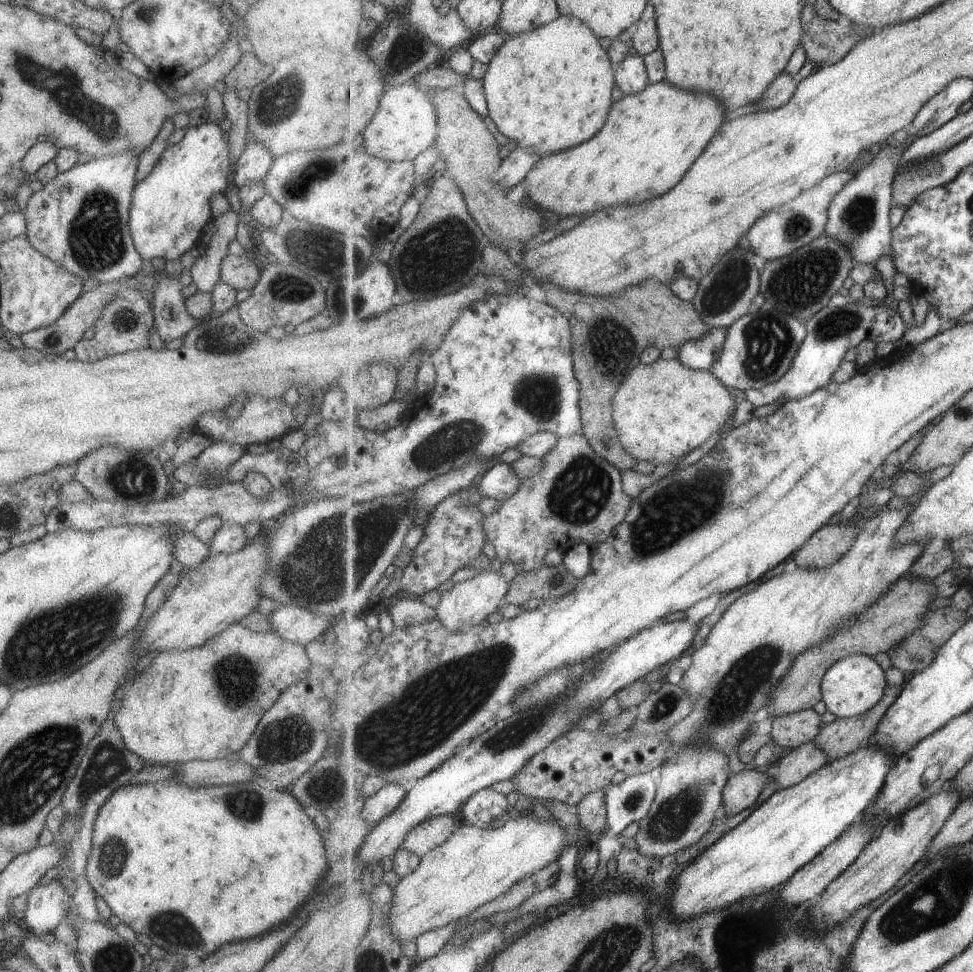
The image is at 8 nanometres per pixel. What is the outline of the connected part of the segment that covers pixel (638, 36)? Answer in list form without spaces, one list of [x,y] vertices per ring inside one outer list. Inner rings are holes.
[[[649,3],[644,15],[636,22],[636,31],[632,35],[631,46],[640,55],[651,54],[660,48],[660,32],[657,24],[656,8]]]

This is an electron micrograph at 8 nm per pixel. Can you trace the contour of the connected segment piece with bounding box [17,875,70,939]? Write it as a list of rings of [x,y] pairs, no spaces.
[[[46,877],[28,892],[27,908],[18,921],[37,939],[43,934],[51,934],[61,924],[70,901],[63,886],[53,878]]]

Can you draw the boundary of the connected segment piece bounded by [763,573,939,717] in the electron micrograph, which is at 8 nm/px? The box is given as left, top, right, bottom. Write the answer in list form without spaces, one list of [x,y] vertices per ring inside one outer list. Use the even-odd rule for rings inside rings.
[[[910,573],[905,575],[885,596],[881,596],[881,600],[877,600],[877,604],[873,604],[873,608],[869,608],[869,612],[865,612],[857,620],[857,624],[849,624],[849,628],[841,628],[841,632],[837,632],[833,640],[825,640],[825,644],[807,648],[804,655],[797,656],[797,662],[793,664],[785,680],[781,680],[780,686],[769,696],[769,704],[767,704],[767,709],[764,709],[763,716],[777,714],[779,717],[813,708],[817,702],[823,701],[822,684],[825,674],[829,672],[833,664],[837,664],[839,660],[852,654],[863,653],[874,657],[879,652],[888,653],[891,648],[907,640],[913,632],[923,628],[931,612],[927,605],[939,598],[936,596],[936,587],[932,581],[917,578]]]

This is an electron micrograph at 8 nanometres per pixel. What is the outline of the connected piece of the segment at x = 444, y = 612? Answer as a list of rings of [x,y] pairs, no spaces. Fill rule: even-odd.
[[[490,567],[481,571],[479,576],[469,578],[465,582],[455,584],[453,590],[444,592],[441,604],[437,606],[437,617],[445,625],[445,628],[454,632],[467,632],[468,629],[483,624],[490,614],[497,612],[503,605],[503,598],[509,592],[509,582],[501,576],[500,572],[491,570]]]

